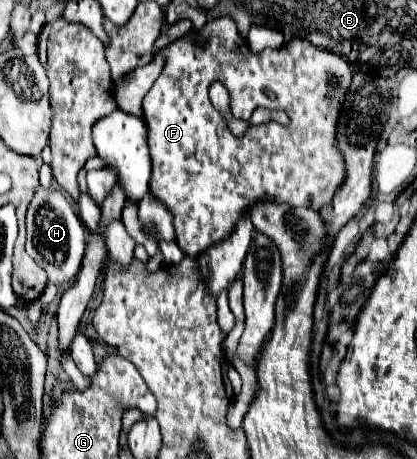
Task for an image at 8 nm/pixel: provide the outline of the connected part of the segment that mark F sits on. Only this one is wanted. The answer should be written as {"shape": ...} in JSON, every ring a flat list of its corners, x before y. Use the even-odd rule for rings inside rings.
{"shape":[[219,17,219,19,213,19,209,21,201,31,197,31,197,37,193,35,187,35,187,37,181,37,179,41,173,41,171,45,167,45,165,49,161,49,161,55,165,57,165,67,159,75,159,79,155,81,155,85,149,89,149,93,145,95,143,99,143,119,145,119,145,125,147,125,147,141,149,141,149,153,151,153,151,161,153,161,153,175,151,175,151,185,149,185,149,191,155,199,159,199,163,205,167,205,167,209,173,213,173,227,175,227,175,243,181,247,181,251,189,257,199,257,201,253,205,253,211,245,227,239,239,219,243,215,247,215,251,211,253,205,257,205,261,199,269,199,269,201,277,201,277,203,287,203,291,207,309,207,313,211,319,211,323,205,329,205,335,191,343,185,345,181,345,161,343,161,343,153,339,153,339,145,337,145,337,125,339,125,339,115,341,115,341,109,343,109,343,101,351,89,351,79,353,79,353,65,347,57,339,55,339,53,331,53,331,51,325,51,325,49,319,49,315,47,313,43,309,43,307,39,291,39,287,45,279,47,279,49,265,49,261,55,255,55,249,51,249,45,247,41,239,35,237,31,237,25,231,17],[213,81,221,81,227,91,229,91,229,97,231,97,231,111,237,119,249,119,253,109,255,107,265,107,265,109,283,109,287,115,289,115,289,125,283,127,275,121,269,121,269,123,261,123,261,125,251,125,249,131,243,135,243,137,235,137,225,119,219,115,219,111,211,105,209,101,209,85]]}

